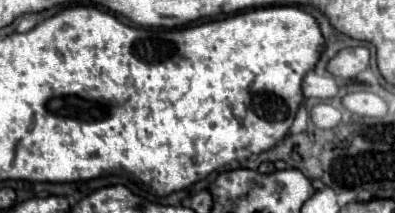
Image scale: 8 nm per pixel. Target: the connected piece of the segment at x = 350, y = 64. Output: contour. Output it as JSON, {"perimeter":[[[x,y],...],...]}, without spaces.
{"perimeter":[[[356,46],[356,48],[344,48],[340,50],[328,64],[330,74],[352,80],[360,72],[364,72],[370,64],[370,50],[366,46]]]}

